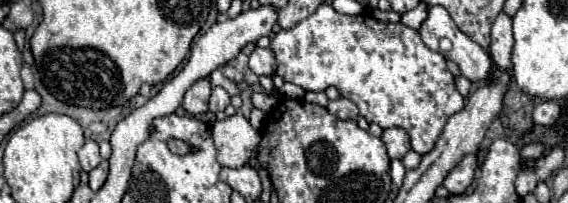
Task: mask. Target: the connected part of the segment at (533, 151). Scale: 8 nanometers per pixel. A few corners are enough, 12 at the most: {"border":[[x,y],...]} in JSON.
{"border":[[530,143],[520,149],[524,159],[538,159],[544,145]]}

